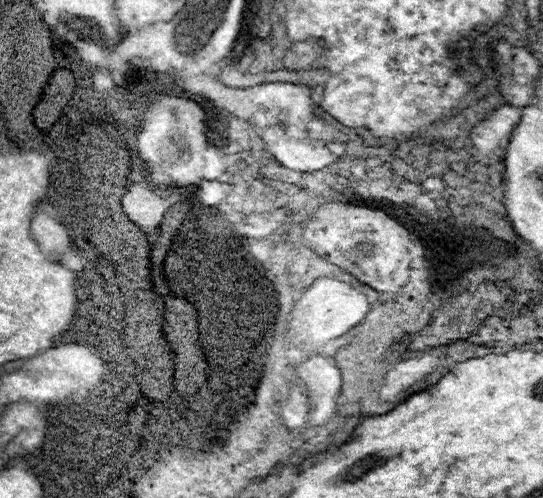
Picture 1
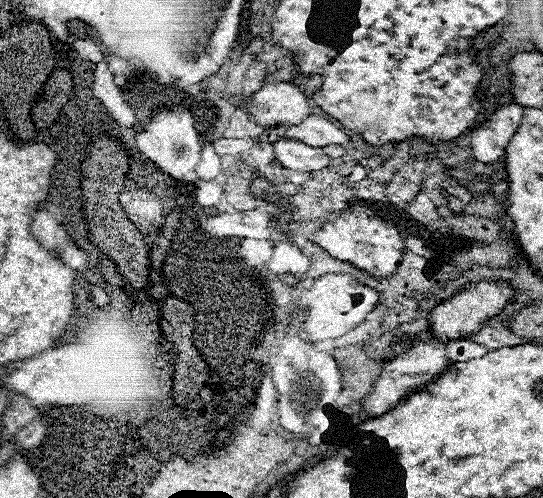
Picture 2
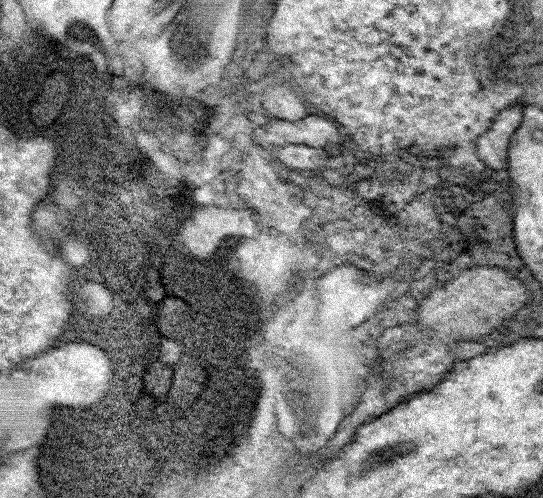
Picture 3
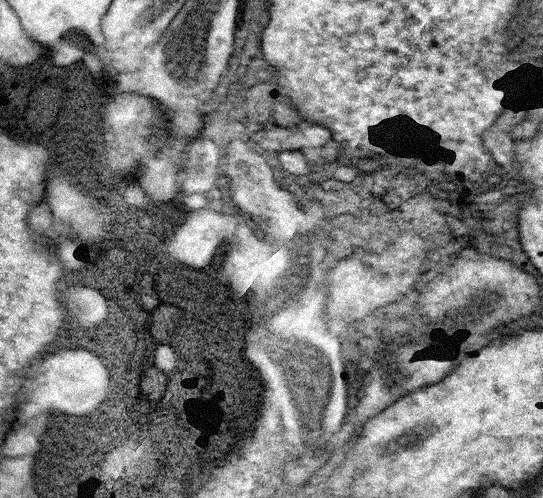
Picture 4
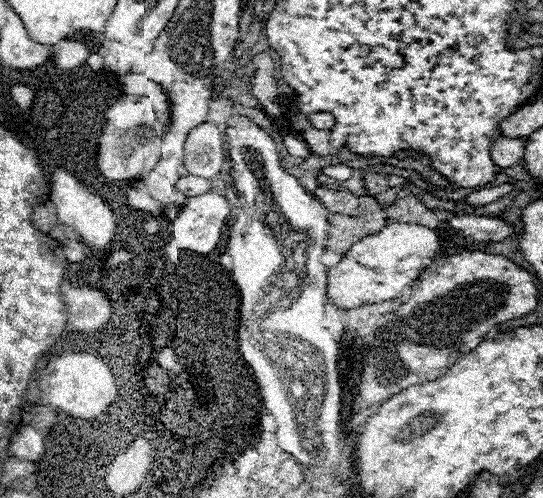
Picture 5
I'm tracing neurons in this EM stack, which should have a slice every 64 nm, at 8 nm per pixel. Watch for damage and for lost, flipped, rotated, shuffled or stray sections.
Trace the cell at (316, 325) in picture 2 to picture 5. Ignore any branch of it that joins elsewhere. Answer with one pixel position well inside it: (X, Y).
(380, 269)

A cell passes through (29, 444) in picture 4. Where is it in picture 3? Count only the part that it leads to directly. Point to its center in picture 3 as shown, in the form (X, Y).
(16, 441)

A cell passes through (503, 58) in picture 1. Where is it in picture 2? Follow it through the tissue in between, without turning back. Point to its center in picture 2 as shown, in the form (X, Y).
(529, 73)

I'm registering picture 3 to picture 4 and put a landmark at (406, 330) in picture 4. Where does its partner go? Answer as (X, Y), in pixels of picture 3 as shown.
(401, 336)

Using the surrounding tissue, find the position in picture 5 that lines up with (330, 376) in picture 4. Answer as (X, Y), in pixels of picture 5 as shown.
(325, 373)

